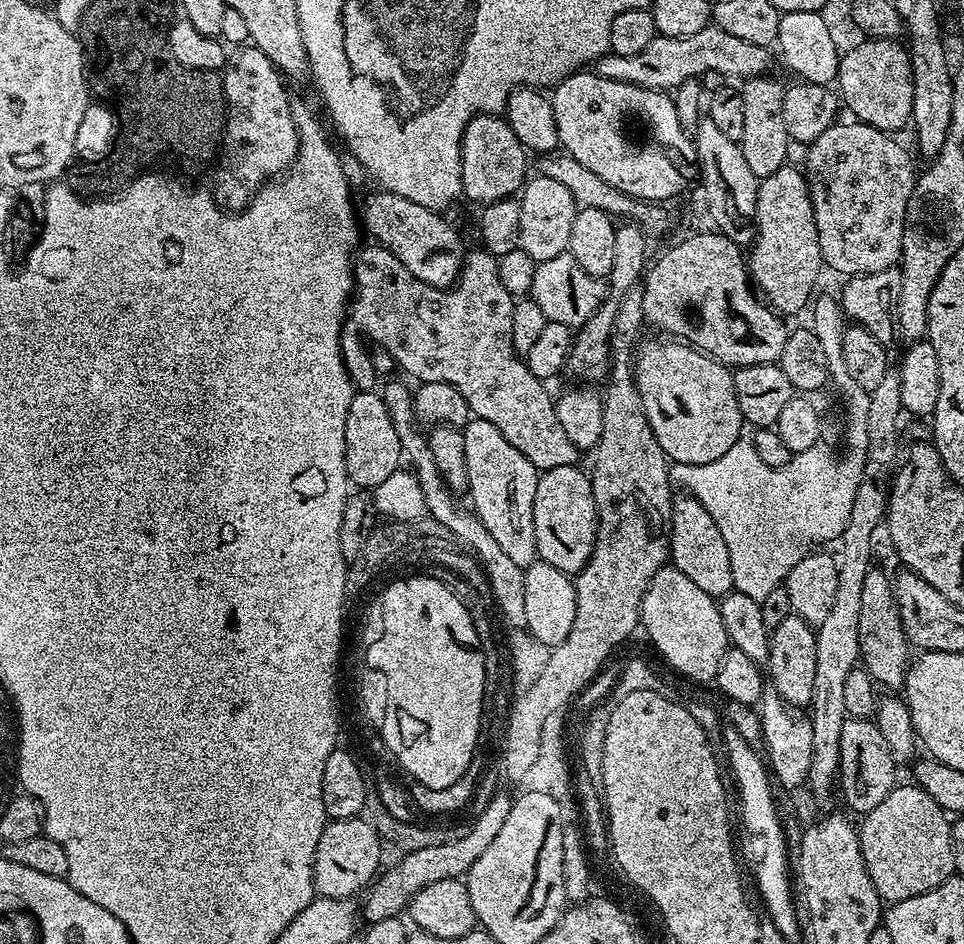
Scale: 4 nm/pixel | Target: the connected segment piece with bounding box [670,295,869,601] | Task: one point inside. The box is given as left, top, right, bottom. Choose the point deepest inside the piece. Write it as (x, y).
(768, 517)

